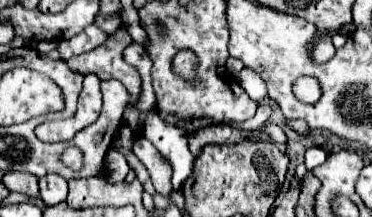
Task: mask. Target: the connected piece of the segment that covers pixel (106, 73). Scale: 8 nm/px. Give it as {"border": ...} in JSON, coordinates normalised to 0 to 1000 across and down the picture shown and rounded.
{"border":[[[320,129],[309,157],[293,171],[288,198],[277,198],[255,235],[239,235],[239,244],[223,244],[202,272],[185,272],[180,300],[196,327],[207,318],[223,346],[255,336],[272,373],[315,364],[336,392],[336,410],[347,419],[341,512],[352,530],[363,530],[358,548],[341,539],[336,558],[363,558],[363,567],[341,567],[341,576],[358,594],[358,622],[368,631],[368,613],[384,604],[384,558],[379,558],[379,512],[368,512],[358,484],[368,475],[374,429],[379,429],[379,346],[358,300],[347,300],[331,272],[331,235],[352,198],[358,198],[352,166],[336,138]]]}

